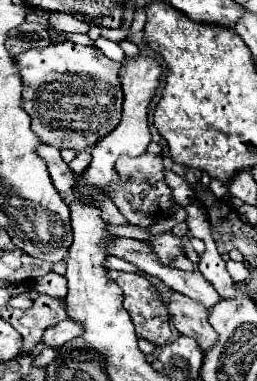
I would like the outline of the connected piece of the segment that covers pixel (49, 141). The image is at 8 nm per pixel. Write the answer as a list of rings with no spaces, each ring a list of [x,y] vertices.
[[[70,41],[52,43],[52,45],[46,47],[46,49],[28,49],[28,51],[20,53],[20,55],[16,57],[16,67],[18,67],[18,73],[20,73],[20,77],[22,77],[22,109],[32,117],[32,131],[34,131],[46,145],[52,145],[52,147],[56,147],[56,149],[84,151],[86,147],[94,145],[98,139],[102,139],[102,137],[106,137],[110,131],[114,131],[114,127],[120,123],[120,117],[122,117],[122,89],[120,89],[118,73],[120,73],[122,63],[108,59],[98,47],[84,47],[84,45],[70,43]]]

